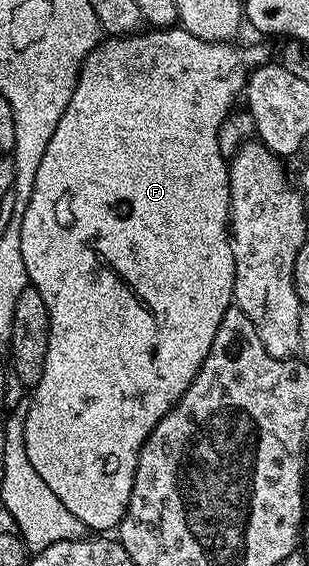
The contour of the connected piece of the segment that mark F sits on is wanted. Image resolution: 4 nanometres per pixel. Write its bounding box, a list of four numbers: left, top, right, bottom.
[18,25,267,533]

